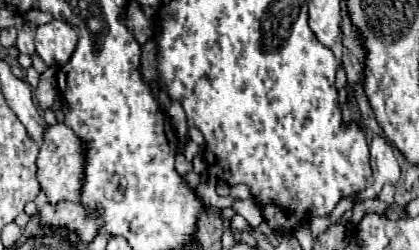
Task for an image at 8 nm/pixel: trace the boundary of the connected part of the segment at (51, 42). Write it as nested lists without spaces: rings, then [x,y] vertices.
[[[50,21],[36,29],[36,53],[48,67],[62,67],[76,49],[76,31],[66,21]]]

